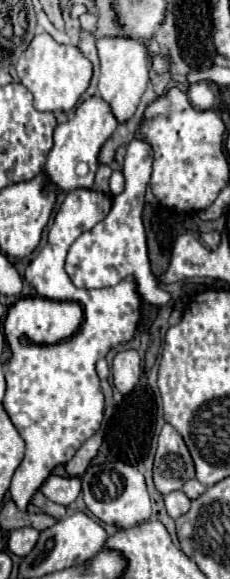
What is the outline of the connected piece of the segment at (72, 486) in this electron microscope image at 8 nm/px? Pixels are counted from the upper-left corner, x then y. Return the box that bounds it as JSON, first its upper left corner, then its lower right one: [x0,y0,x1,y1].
[41,474,81,506]

